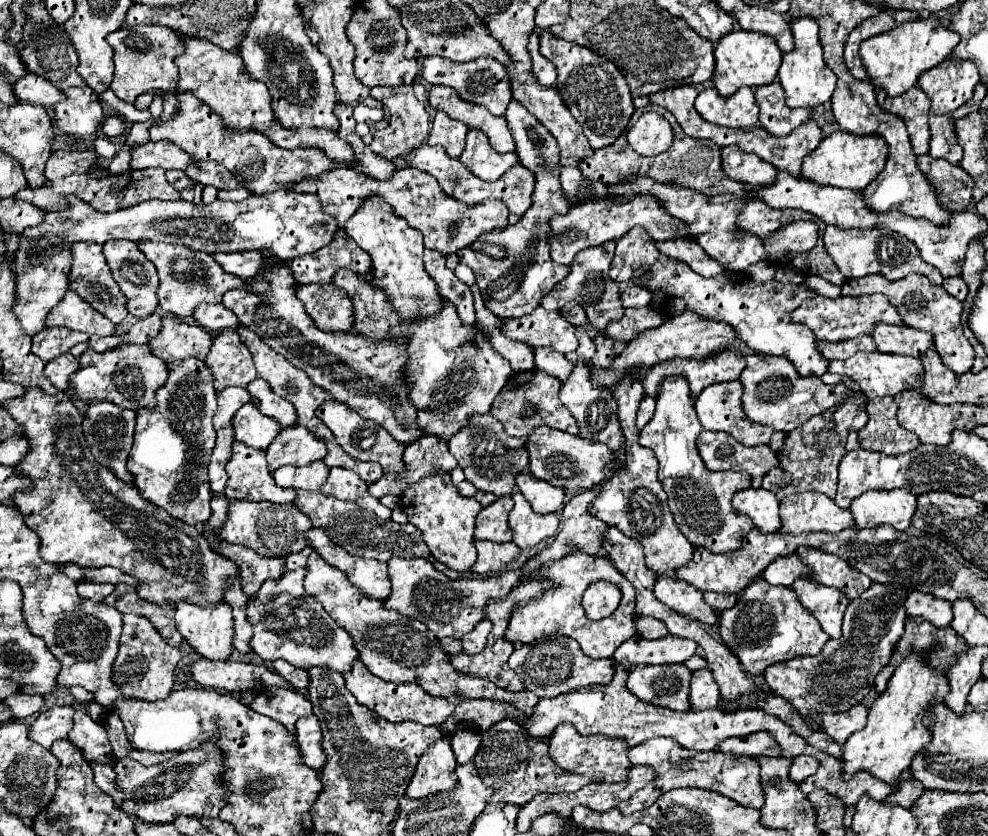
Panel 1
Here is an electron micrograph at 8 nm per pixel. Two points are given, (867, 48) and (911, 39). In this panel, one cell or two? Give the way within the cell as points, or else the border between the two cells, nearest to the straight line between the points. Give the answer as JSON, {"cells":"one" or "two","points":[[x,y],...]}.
{"cells":"one","points":[[885,48]]}

